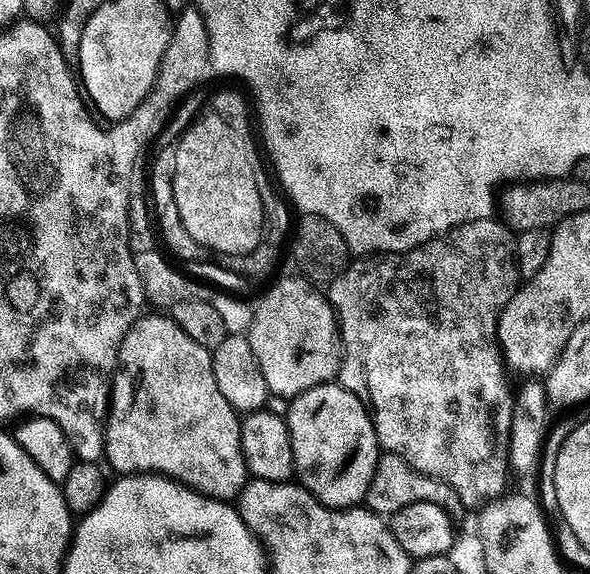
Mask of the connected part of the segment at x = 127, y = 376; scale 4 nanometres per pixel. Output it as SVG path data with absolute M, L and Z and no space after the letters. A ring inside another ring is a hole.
M146 313L139 317L128 329L118 350L118 366L110 388L106 417L105 462L110 462L122 475L165 475L210 499L237 500L248 482L244 453L240 449L242 419L216 386L211 348L196 345L169 314L154 314L158 315Z

